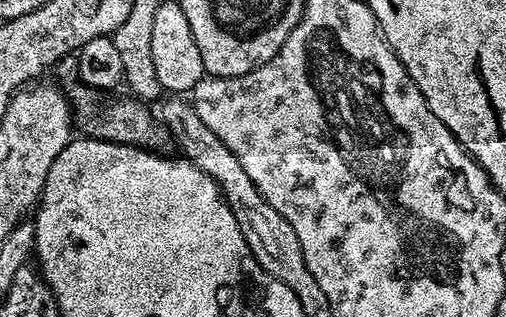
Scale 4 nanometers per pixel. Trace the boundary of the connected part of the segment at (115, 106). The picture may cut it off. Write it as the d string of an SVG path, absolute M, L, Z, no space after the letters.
M75 55L64 56L55 65L54 73L61 80L62 91L68 97L75 123L85 128L85 133L91 134L98 140L109 140L111 144L129 144L135 148L149 150L164 150L170 144L170 133L154 115L147 103L136 98L130 100L112 100L109 104L100 104L98 92L80 80L79 66Z

